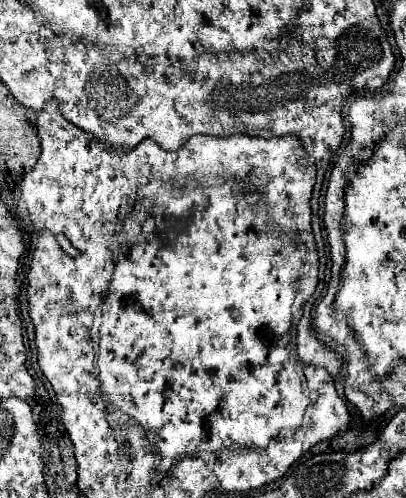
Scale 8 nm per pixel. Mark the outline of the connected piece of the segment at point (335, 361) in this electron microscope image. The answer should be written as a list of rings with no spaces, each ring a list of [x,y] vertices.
[[[310,299],[304,305],[304,317],[298,325],[298,357],[302,359],[302,363],[324,367],[324,369],[328,369],[328,373],[332,377],[336,377],[342,369],[342,357],[338,353],[334,353],[332,349],[328,349],[322,341],[318,341],[316,331],[310,325],[312,307],[314,307],[314,299]]]

